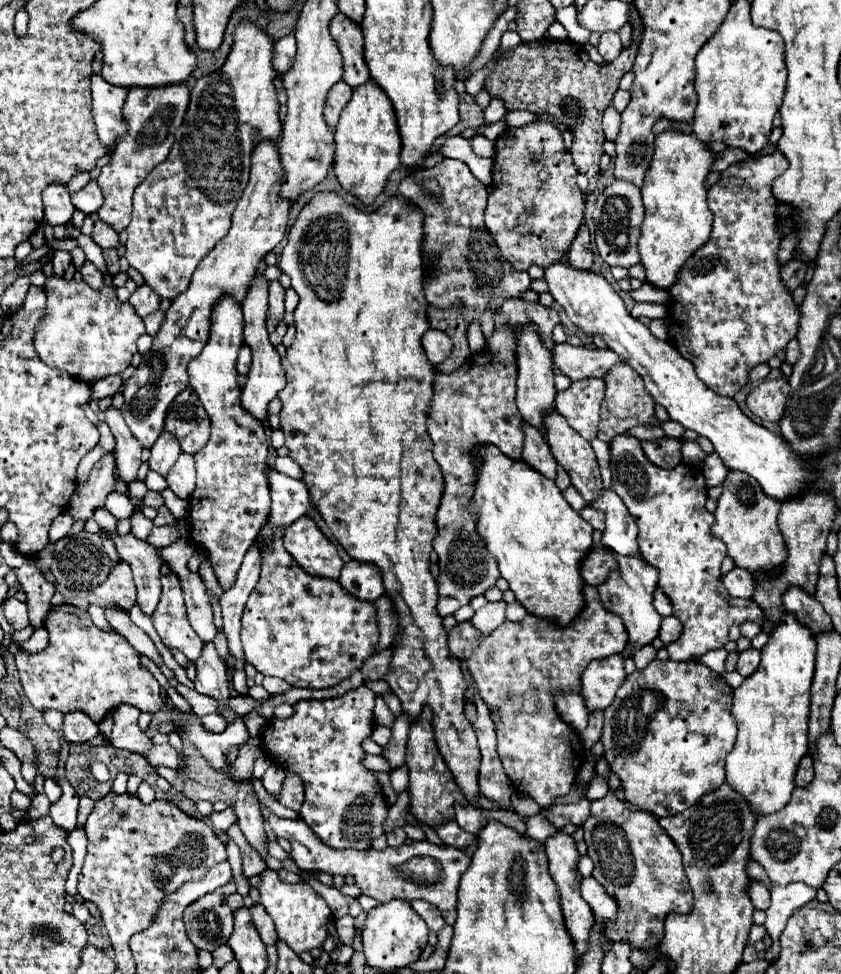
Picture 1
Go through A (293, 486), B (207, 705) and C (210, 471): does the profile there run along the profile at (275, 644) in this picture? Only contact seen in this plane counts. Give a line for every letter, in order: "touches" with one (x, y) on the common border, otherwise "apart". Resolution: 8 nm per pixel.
A: touches (274, 527)
B: apart
C: touches (259, 530)

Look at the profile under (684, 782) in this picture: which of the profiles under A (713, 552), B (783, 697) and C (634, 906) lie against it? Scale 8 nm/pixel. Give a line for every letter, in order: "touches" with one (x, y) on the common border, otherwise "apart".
A: touches (683, 661)
B: touches (736, 736)
C: touches (650, 813)

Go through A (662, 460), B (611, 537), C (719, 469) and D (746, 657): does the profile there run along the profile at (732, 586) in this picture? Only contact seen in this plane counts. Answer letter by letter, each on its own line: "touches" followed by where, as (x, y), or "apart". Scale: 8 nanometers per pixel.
A: apart
B: apart
C: apart
D: apart

